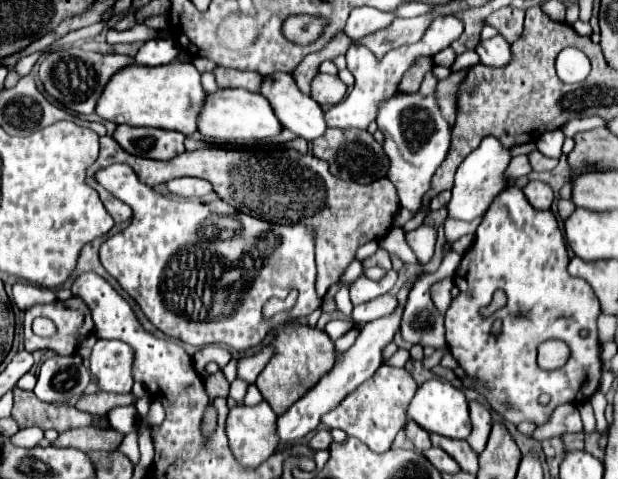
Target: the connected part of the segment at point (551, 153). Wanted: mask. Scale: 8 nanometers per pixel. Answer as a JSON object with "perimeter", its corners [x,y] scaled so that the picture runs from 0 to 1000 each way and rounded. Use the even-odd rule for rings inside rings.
{"perimeter":[[[898,269],[898,273],[888,273],[888,278],[879,278],[869,294],[869,311],[885,324],[885,328],[905,328],[908,324],[908,303],[914,294],[914,282],[908,269]]]}

